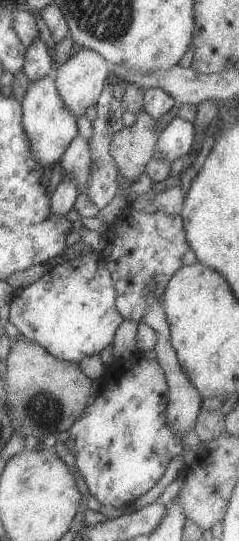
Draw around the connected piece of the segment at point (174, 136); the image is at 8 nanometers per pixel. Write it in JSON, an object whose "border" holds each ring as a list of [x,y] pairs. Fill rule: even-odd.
{"border":[[[175,116],[156,139],[155,151],[161,152],[161,158],[171,163],[174,159],[191,151],[194,137],[193,123]]]}

